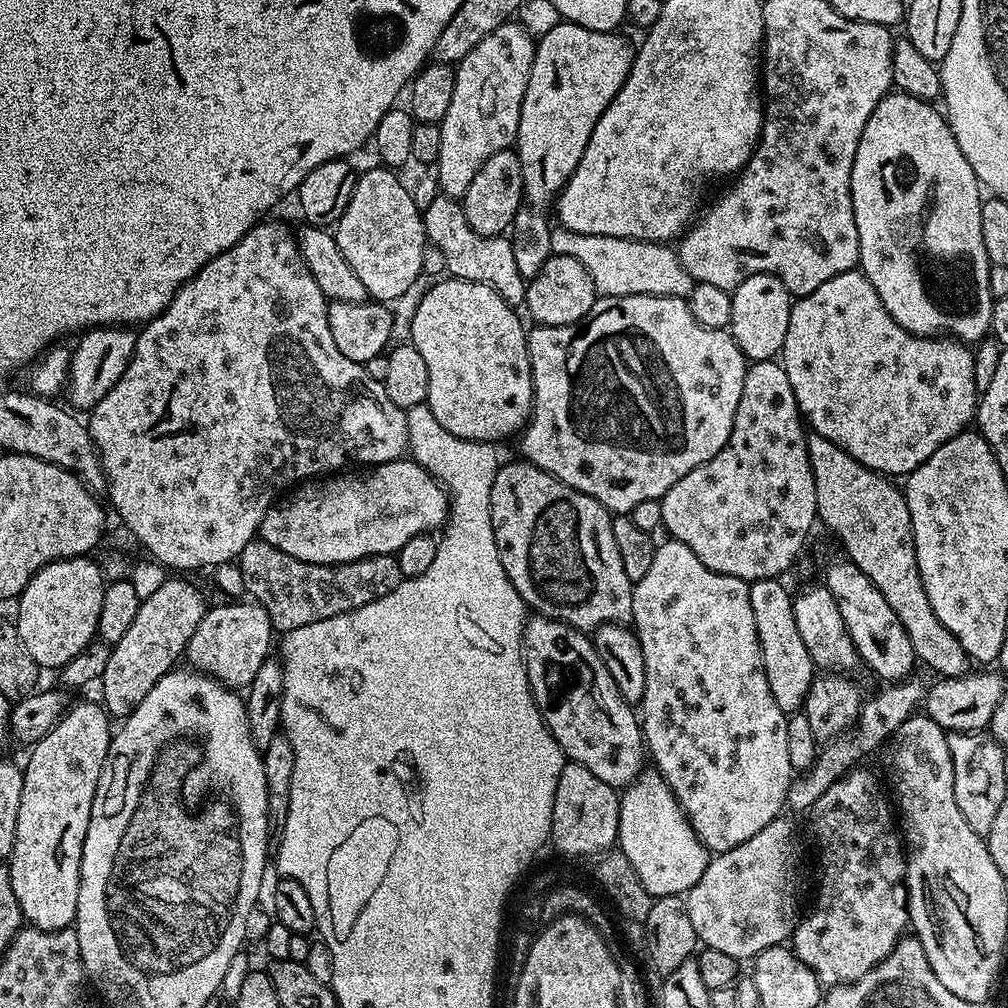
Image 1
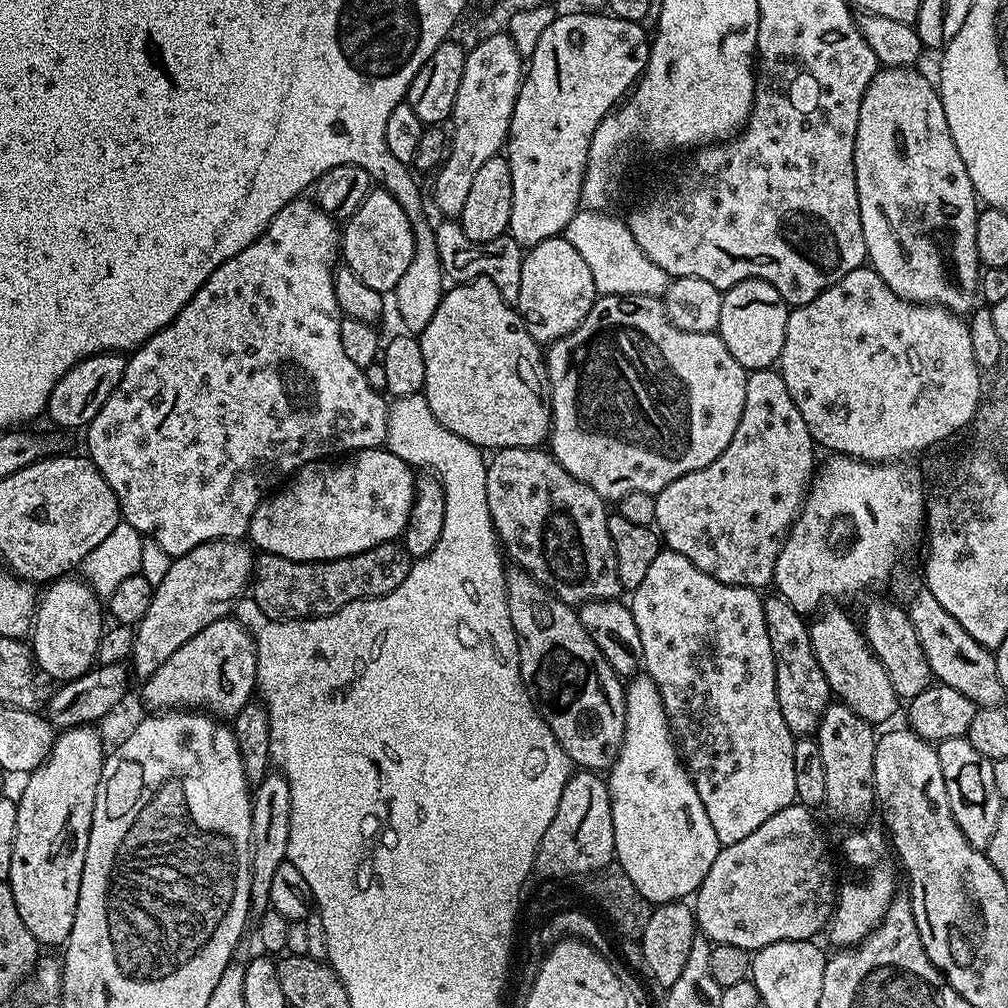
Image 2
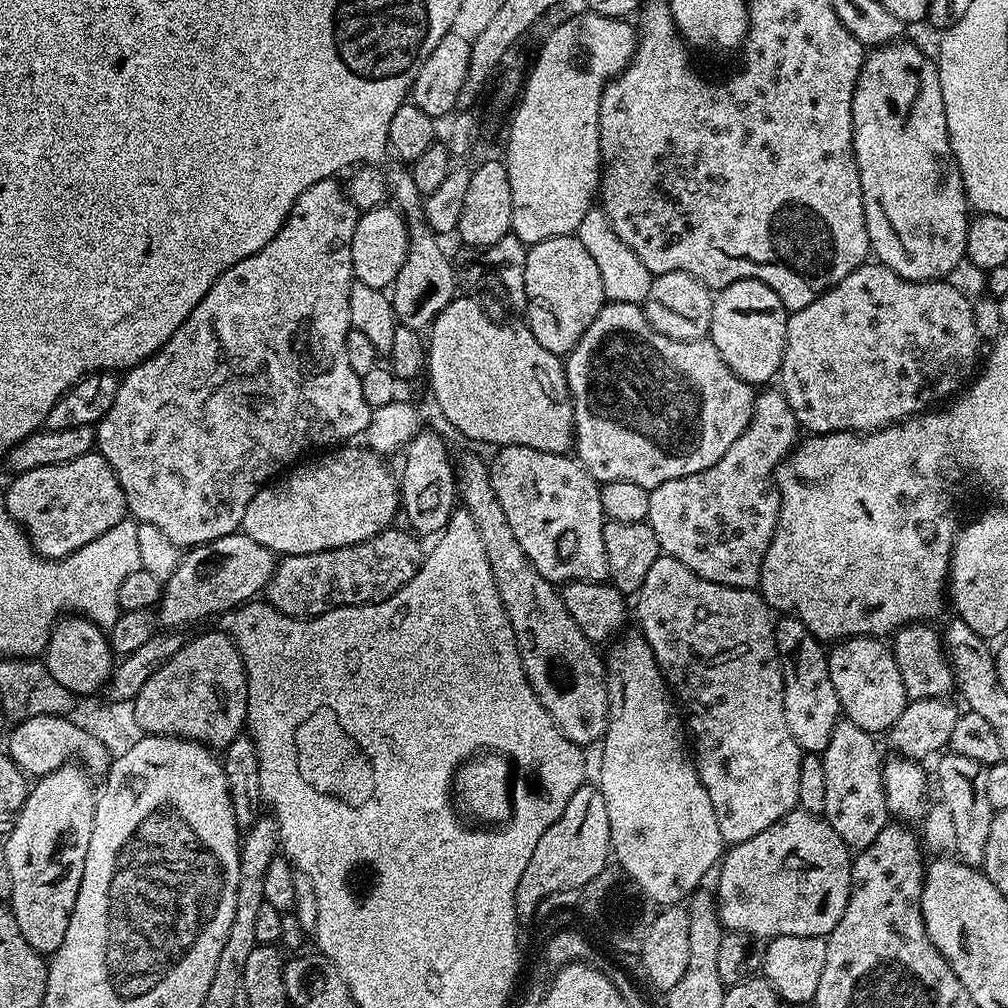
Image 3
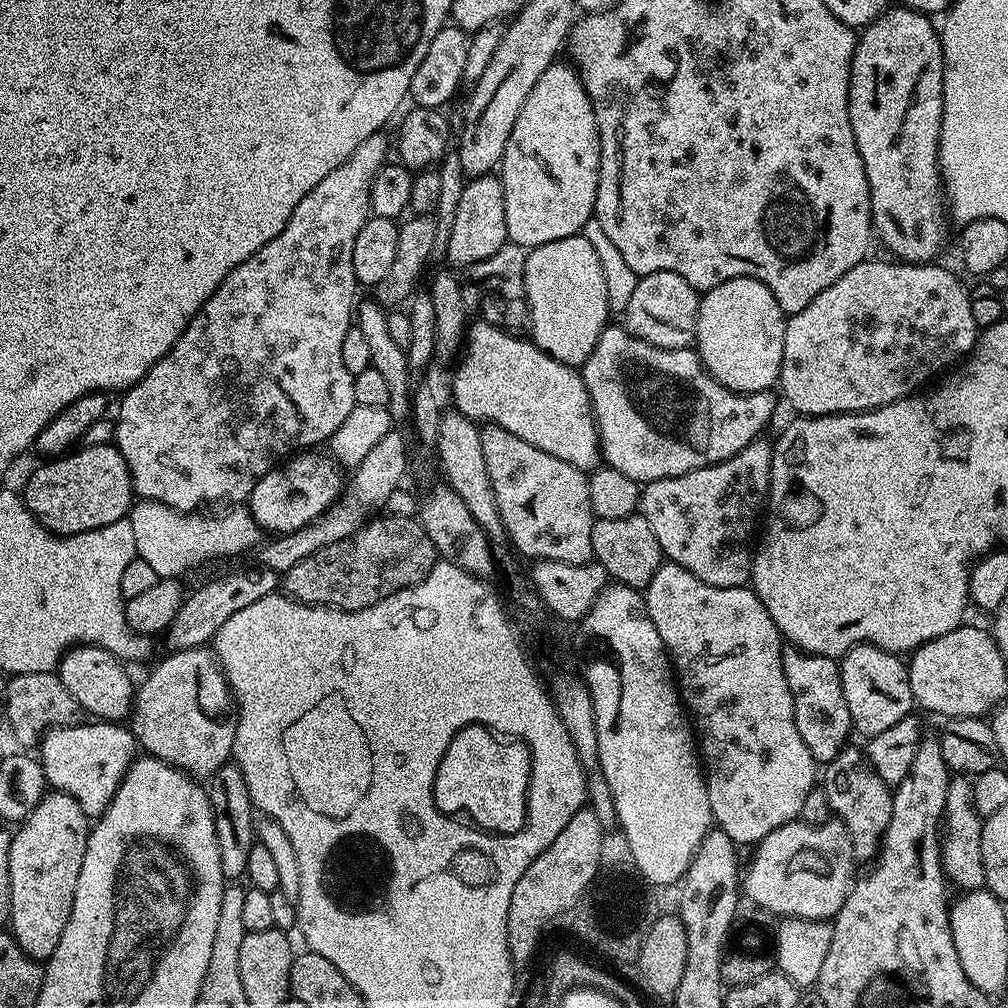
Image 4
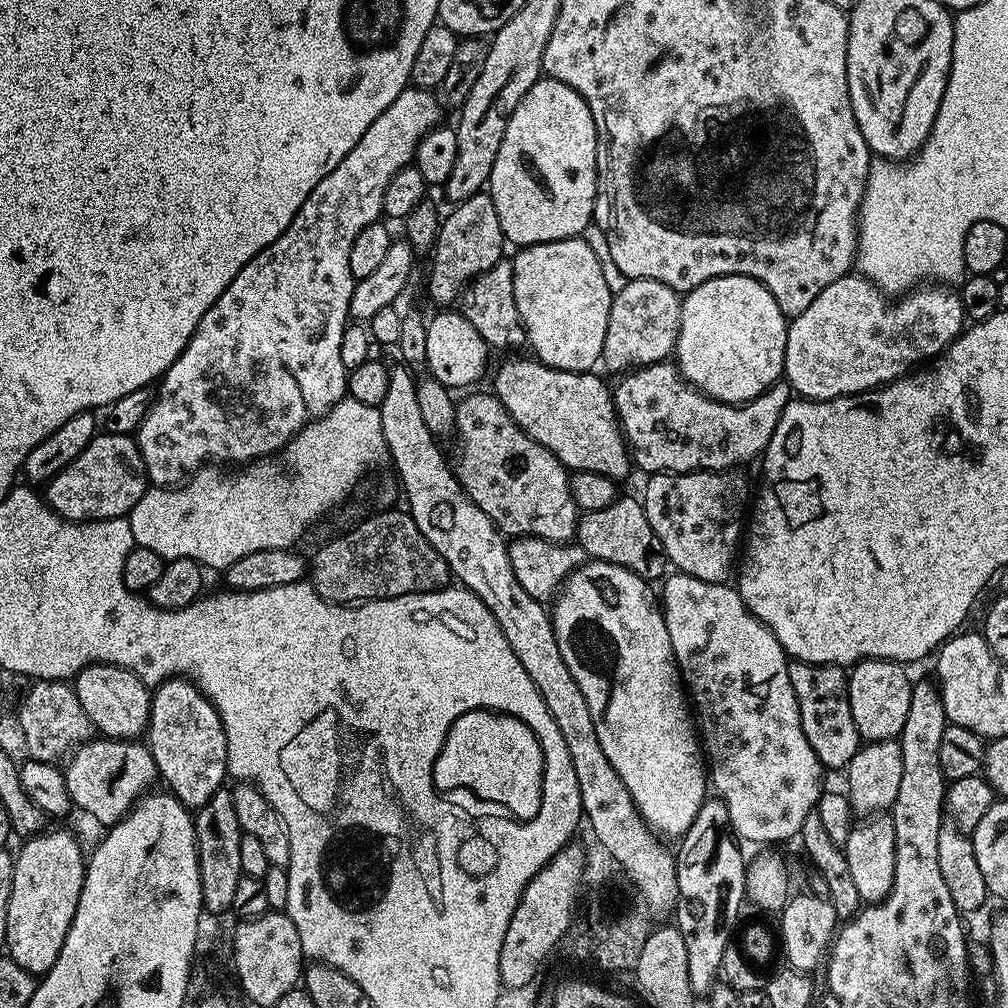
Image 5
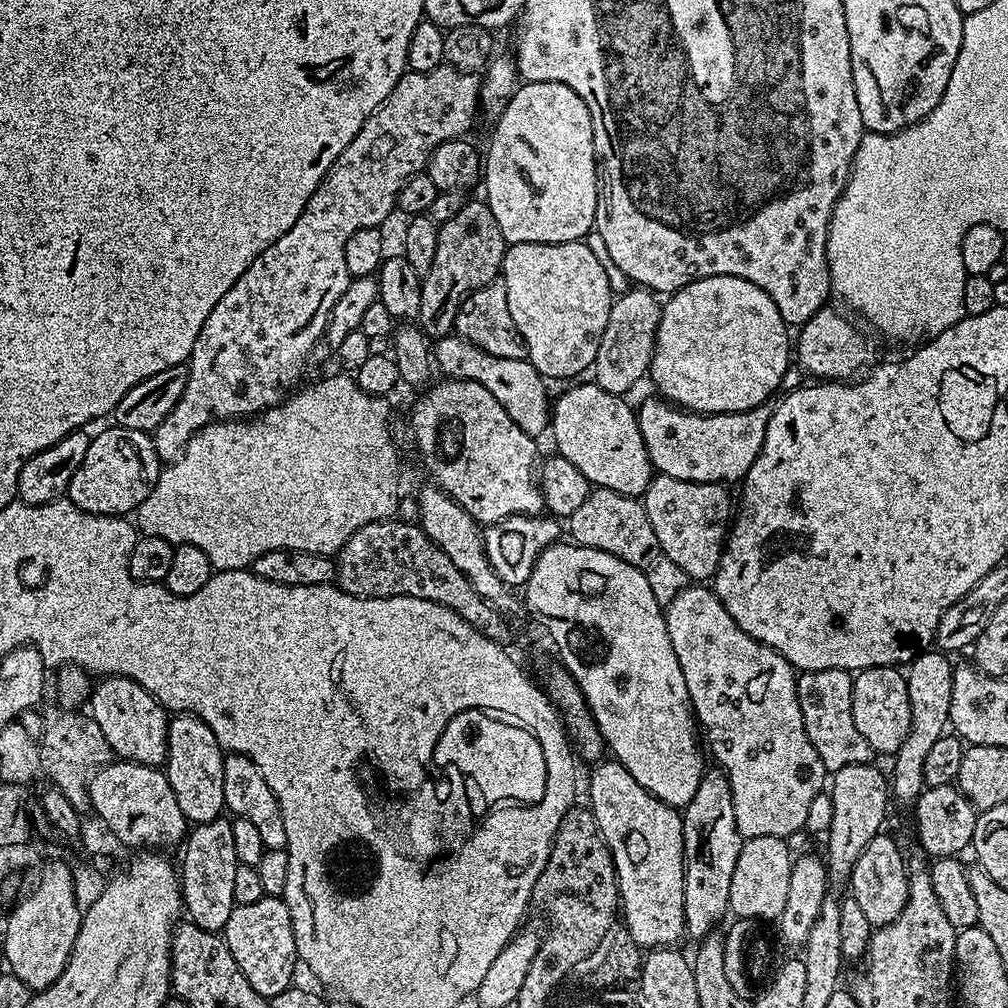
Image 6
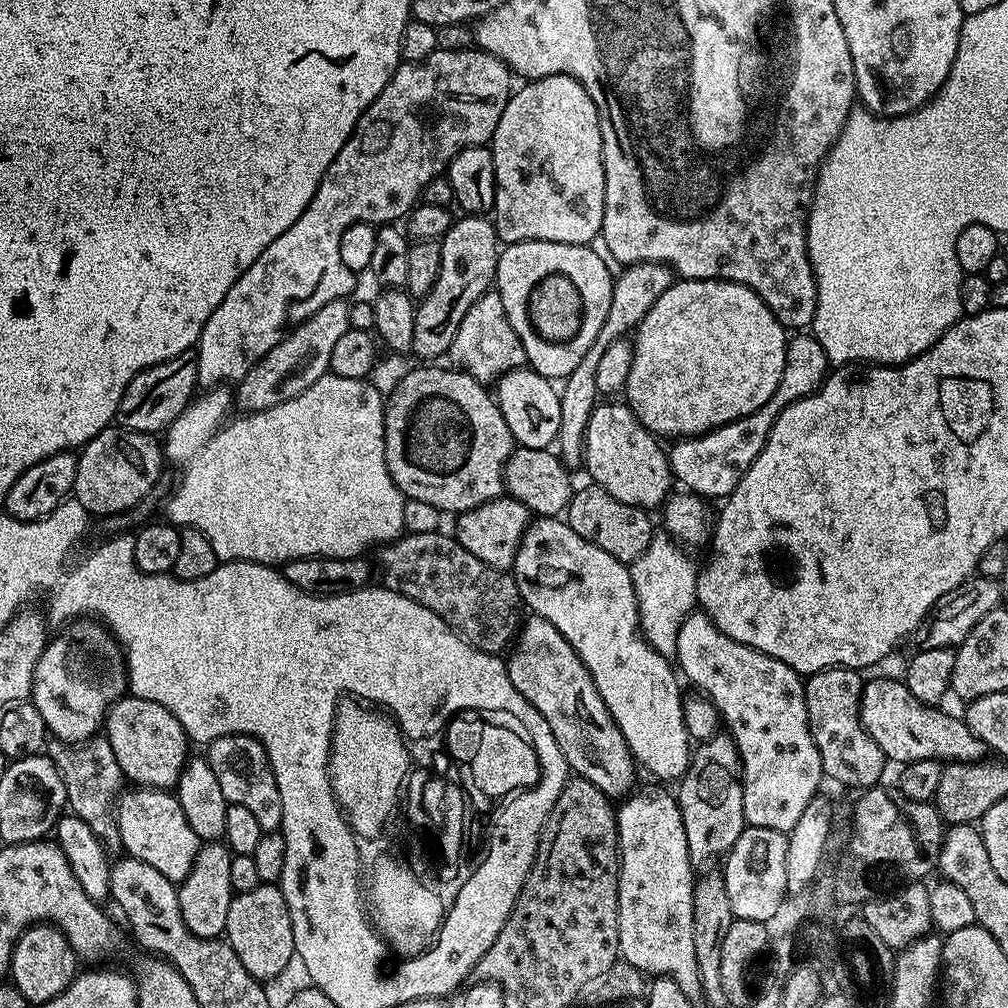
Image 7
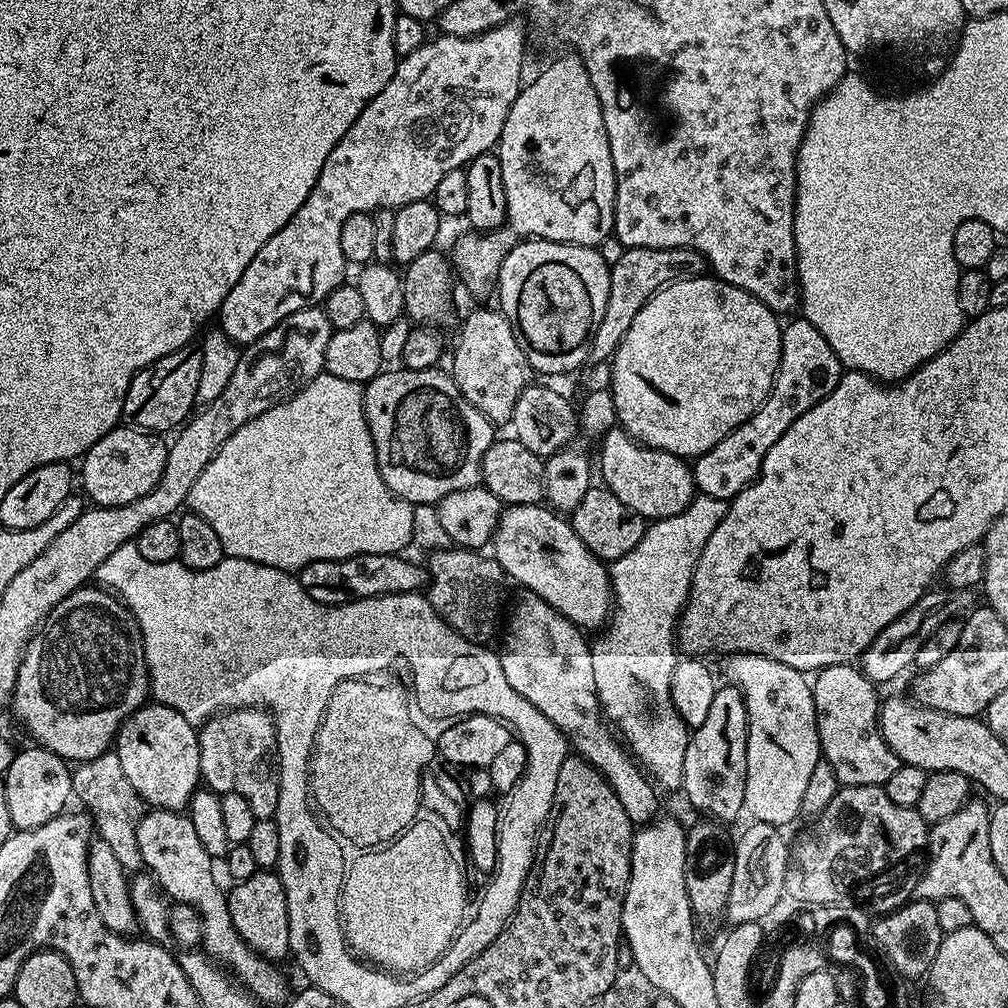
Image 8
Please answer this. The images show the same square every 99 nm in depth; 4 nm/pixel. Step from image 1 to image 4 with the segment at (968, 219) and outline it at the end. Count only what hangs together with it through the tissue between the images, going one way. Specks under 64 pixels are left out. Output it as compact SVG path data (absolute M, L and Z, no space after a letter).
M899 6L889 7L874 21L874 23L868 25L867 28L859 33L856 49L852 55L852 70L848 73L848 109L850 110L850 126L854 130L854 142L858 146L858 154L862 154L862 162L864 163L866 178L868 179L868 189L872 195L872 223L874 225L874 232L878 237L879 243L881 240L881 242L893 252L891 255L895 257L897 261L906 264L927 264L935 261L937 257L939 257L936 255L938 255L944 248L944 239L948 236L948 224L950 225L949 217L946 215L946 193L940 178L940 127L942 126L942 106L944 105L944 55L942 54L942 46L940 45L940 33L937 25L934 26L932 23L933 21L922 12L911 12L910 9L901 8Z

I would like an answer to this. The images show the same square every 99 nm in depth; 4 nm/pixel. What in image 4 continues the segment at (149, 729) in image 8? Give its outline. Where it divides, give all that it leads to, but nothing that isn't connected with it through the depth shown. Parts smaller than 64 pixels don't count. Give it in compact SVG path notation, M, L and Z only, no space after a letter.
M81 644L73 646L64 653L60 660L58 675L62 686L74 694L81 709L88 712L89 717L100 722L120 722L132 711L134 699L134 680L128 677L128 672L123 663L112 656L105 648L96 644Z

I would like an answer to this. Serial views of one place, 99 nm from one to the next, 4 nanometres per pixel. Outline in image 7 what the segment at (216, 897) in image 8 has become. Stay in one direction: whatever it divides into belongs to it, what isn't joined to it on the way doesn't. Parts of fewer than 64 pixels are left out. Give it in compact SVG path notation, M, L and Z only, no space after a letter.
M136 786L131 790L133 792L121 791L114 805L120 848L127 855L154 866L154 870L166 874L166 878L173 882L185 880L191 872L193 857L198 854L202 842L198 834L190 830L190 822L186 822L182 806L171 791L163 788Z

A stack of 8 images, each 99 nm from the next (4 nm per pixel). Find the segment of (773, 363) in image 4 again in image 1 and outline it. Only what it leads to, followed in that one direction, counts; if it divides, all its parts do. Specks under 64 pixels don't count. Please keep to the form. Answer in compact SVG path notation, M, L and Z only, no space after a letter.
M759 272L750 278L746 278L736 288L731 289L730 295L732 305L730 306L728 328L734 338L734 342L738 342L744 357L749 361L770 360L779 357L784 346L784 339L786 338L786 326L790 326L790 310L794 303L792 293L786 290L786 286L777 276Z

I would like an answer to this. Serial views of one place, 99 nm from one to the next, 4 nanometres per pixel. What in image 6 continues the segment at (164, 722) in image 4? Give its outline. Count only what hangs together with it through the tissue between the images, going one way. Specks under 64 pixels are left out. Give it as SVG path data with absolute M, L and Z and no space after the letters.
M176 714L168 722L168 758L166 771L170 790L178 798L178 806L189 825L214 822L223 817L226 809L223 800L223 766L225 751L214 732L198 717Z

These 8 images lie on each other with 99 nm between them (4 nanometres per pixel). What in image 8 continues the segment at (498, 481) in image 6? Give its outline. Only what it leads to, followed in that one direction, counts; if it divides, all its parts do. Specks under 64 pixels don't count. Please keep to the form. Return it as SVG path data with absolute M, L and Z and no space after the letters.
M439 367L426 370L404 368L399 371L381 370L363 385L365 418L382 482L386 482L393 494L413 506L435 506L454 490L477 487L481 483L482 458L498 436L492 421L464 397L447 371L440 372Z

